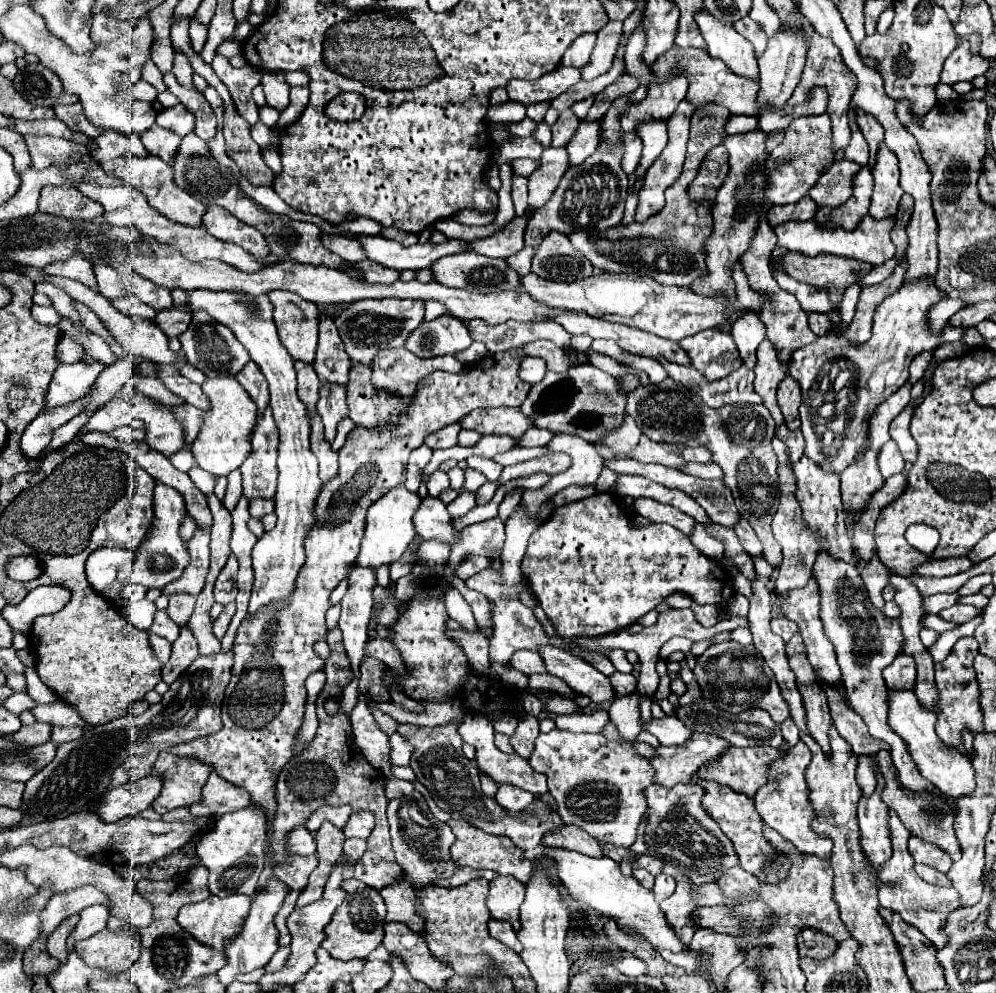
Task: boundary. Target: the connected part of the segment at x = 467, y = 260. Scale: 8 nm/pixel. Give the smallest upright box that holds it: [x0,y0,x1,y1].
[432,252,520,292]

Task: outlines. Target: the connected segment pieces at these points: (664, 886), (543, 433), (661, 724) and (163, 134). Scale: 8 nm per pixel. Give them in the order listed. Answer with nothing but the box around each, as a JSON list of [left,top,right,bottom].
[[654,874,676,900],[516,428,554,448],[646,716,692,746],[142,124,182,164]]

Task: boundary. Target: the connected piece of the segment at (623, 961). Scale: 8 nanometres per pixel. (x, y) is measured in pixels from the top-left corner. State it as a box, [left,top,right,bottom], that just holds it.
[614,956,646,976]

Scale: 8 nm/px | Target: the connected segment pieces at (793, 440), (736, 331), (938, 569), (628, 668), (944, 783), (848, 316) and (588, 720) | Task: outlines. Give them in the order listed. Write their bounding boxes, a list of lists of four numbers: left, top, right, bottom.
[[776,424,804,462],[730,314,766,368],[916,558,974,576],[606,649,633,673],[888,692,976,798],[842,284,860,326],[538,709,608,734]]

